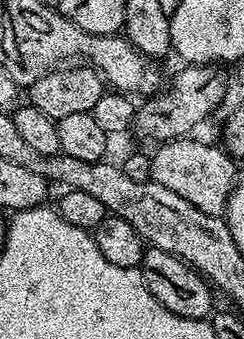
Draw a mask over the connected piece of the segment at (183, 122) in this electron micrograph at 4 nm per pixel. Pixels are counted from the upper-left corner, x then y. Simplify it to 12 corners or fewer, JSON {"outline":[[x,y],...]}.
{"outline":[[185,65],[137,105],[131,133],[186,138],[228,94],[219,65]]}

